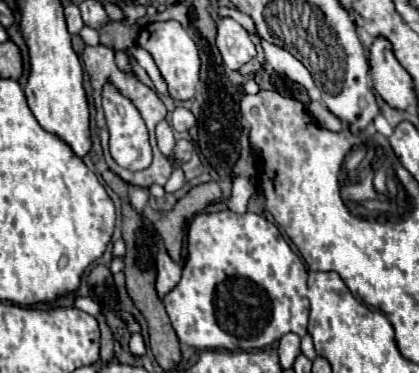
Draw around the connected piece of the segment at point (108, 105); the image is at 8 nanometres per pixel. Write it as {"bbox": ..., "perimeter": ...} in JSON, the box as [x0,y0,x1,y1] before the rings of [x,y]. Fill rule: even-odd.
{"bbox":[102,83,152,171],"perimeter":[[[104,83],[102,87],[102,109],[106,115],[106,125],[110,131],[110,155],[112,159],[130,171],[146,169],[152,163],[152,149],[148,143],[148,131],[140,113],[130,113],[130,99],[124,97],[112,83]]]}

